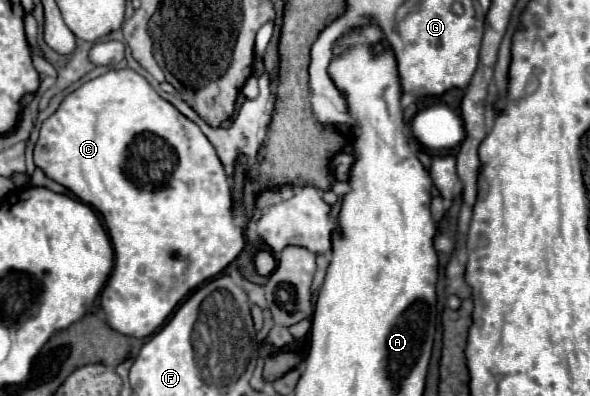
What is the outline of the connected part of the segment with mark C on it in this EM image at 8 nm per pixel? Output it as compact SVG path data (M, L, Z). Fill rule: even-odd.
M131 68L109 70L69 92L59 108L43 122L33 162L45 176L71 190L101 214L115 250L115 266L101 292L101 308L107 324L125 336L151 336L191 290L217 276L245 246L243 228L233 224L231 180L215 148L195 122L163 100Z

